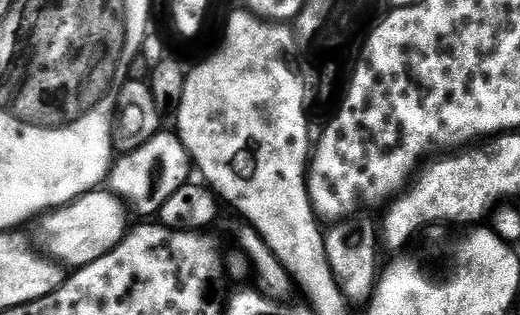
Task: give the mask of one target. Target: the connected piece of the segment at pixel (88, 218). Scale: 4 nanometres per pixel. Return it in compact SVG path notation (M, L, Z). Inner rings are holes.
M104 189L87 191L78 199L64 207L43 214L42 228L38 231L38 239L47 247L49 258L66 269L77 269L92 265L100 257L104 257L123 237L126 236L128 209L117 196Z

